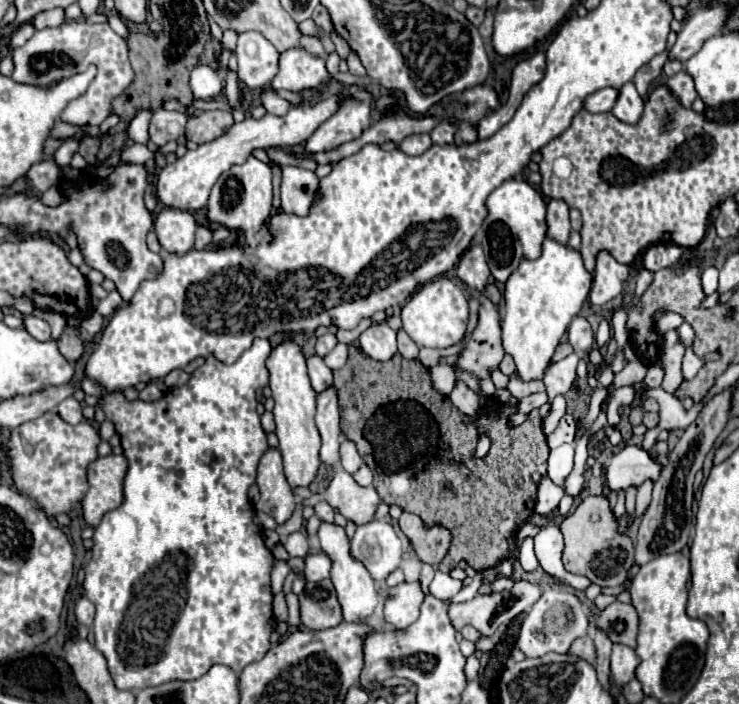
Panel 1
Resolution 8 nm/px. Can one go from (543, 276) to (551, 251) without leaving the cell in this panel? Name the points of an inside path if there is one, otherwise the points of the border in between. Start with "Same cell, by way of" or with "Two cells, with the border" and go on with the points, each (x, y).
Same cell, by way of (549, 277)

